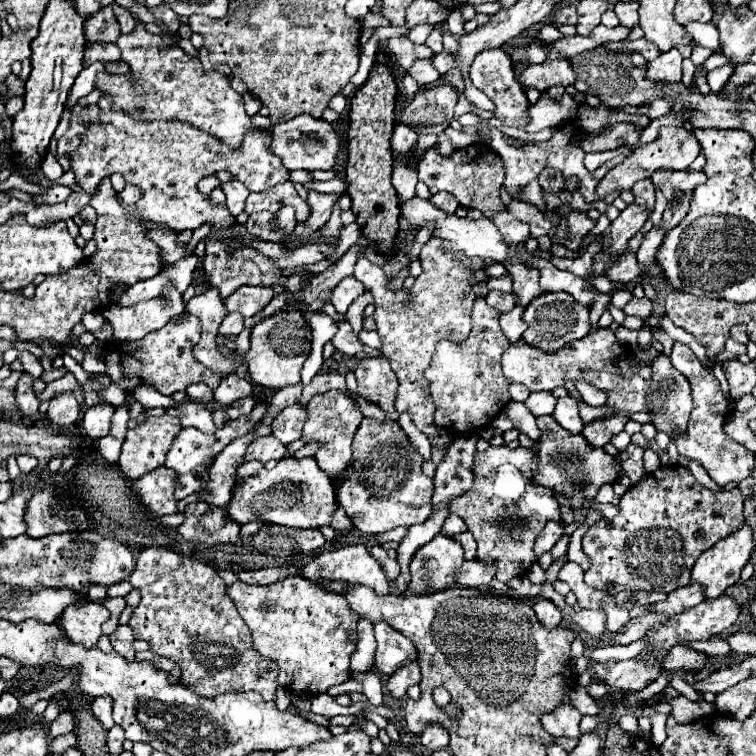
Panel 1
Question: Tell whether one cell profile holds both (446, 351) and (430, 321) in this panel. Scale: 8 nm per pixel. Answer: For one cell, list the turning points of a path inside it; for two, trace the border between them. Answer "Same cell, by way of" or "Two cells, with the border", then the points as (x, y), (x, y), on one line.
Two cells, with the border (426, 370), (430, 365), (437, 343), (447, 340), (461, 346), (469, 338), (469, 335)

